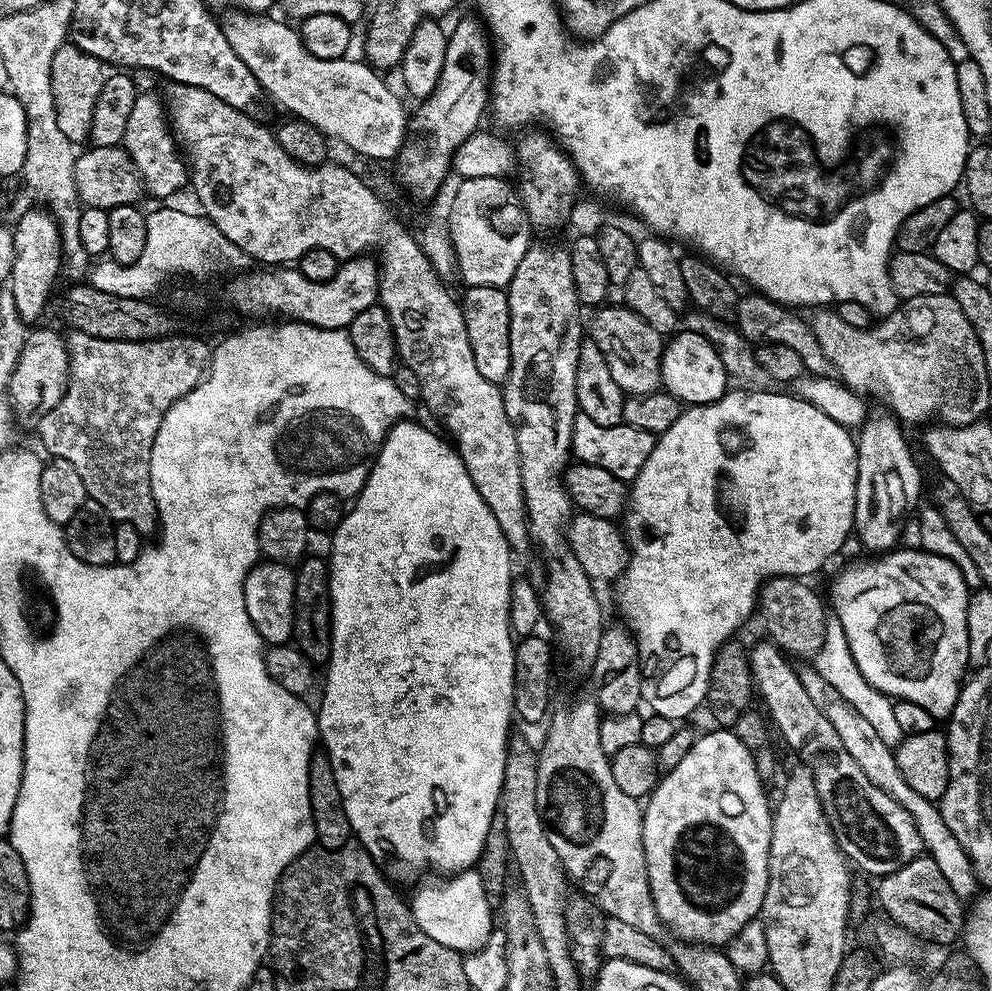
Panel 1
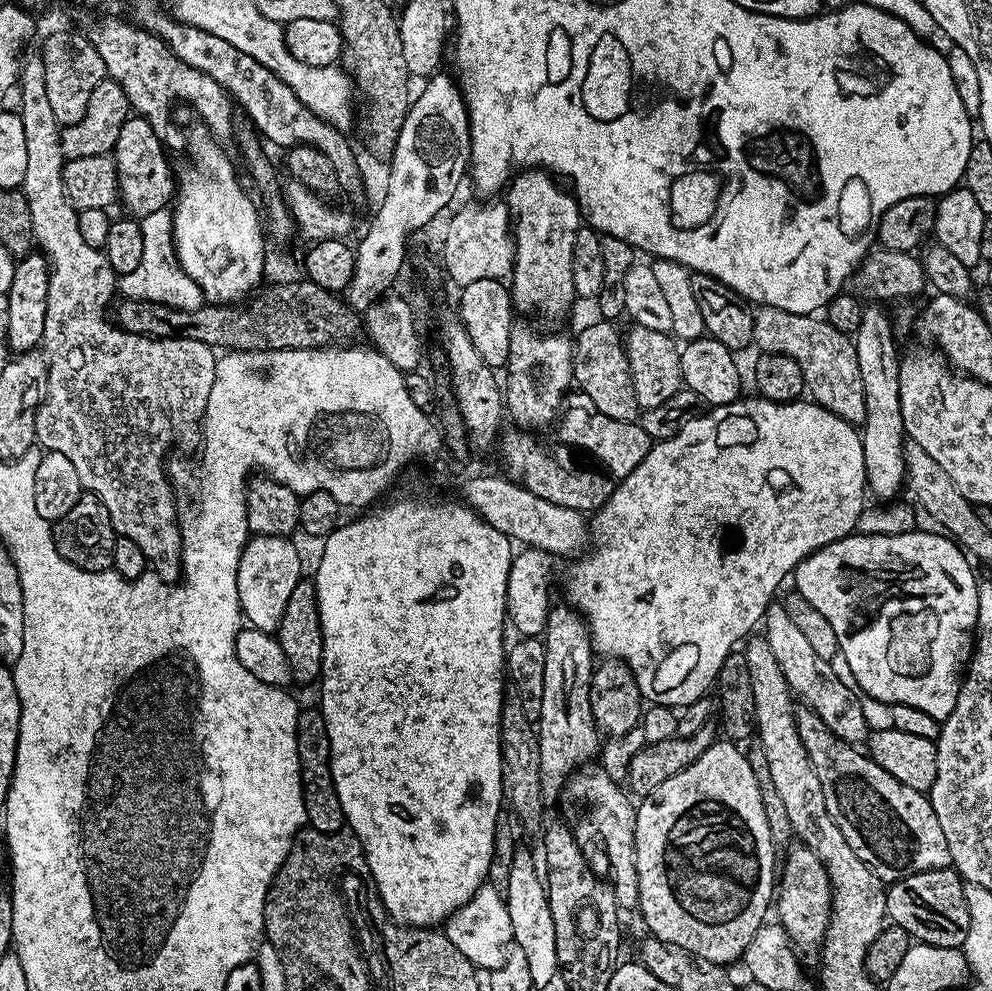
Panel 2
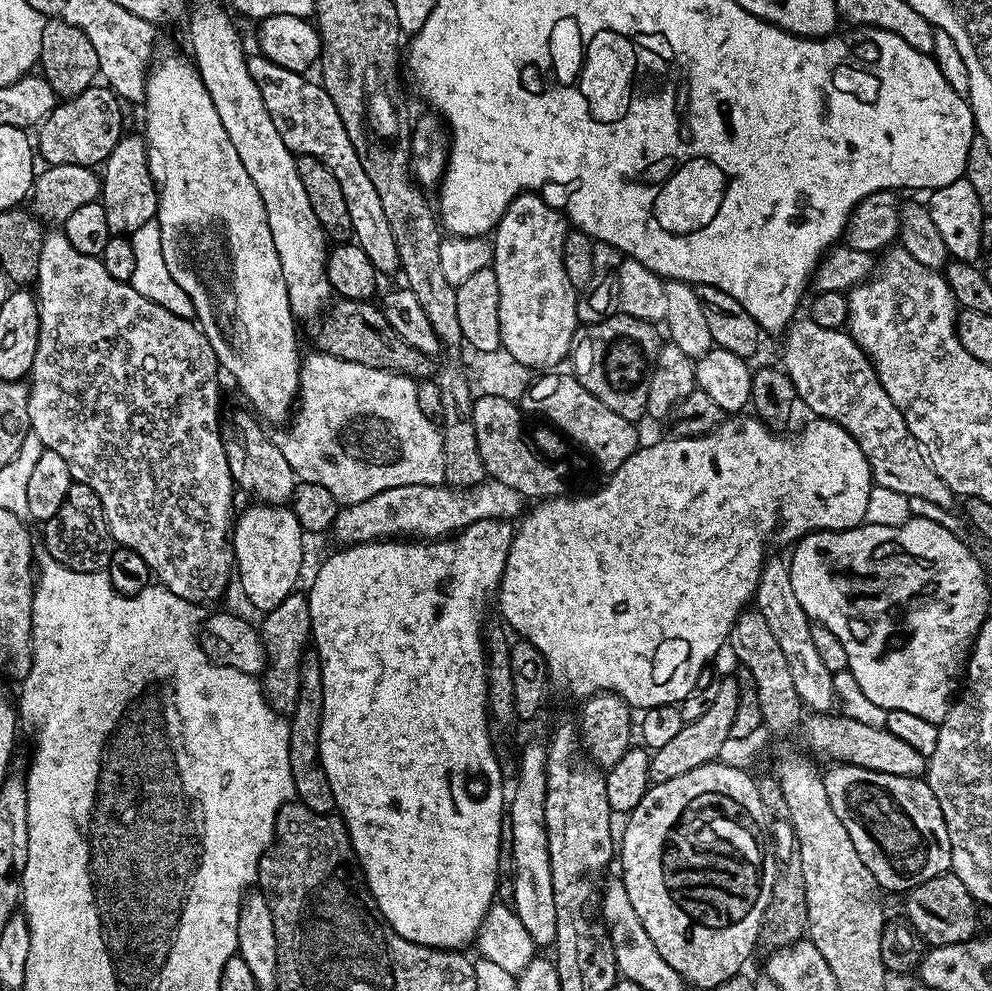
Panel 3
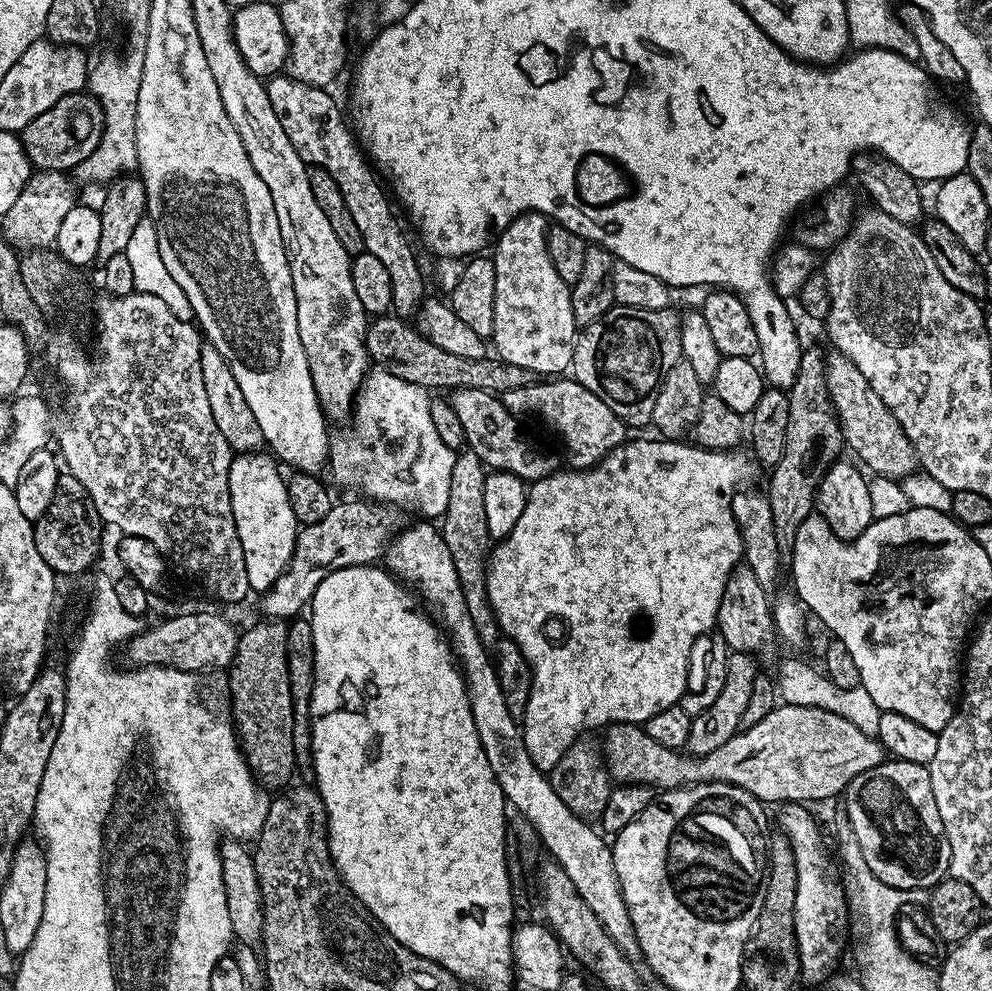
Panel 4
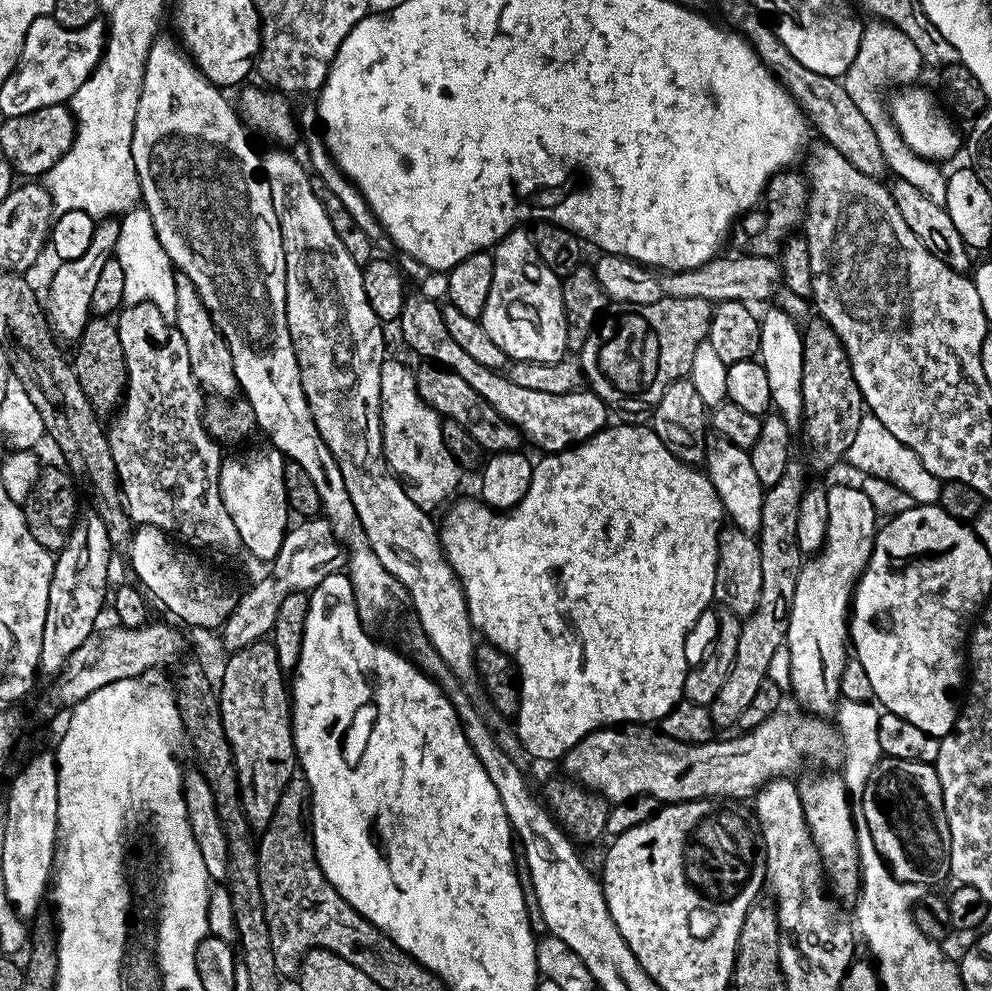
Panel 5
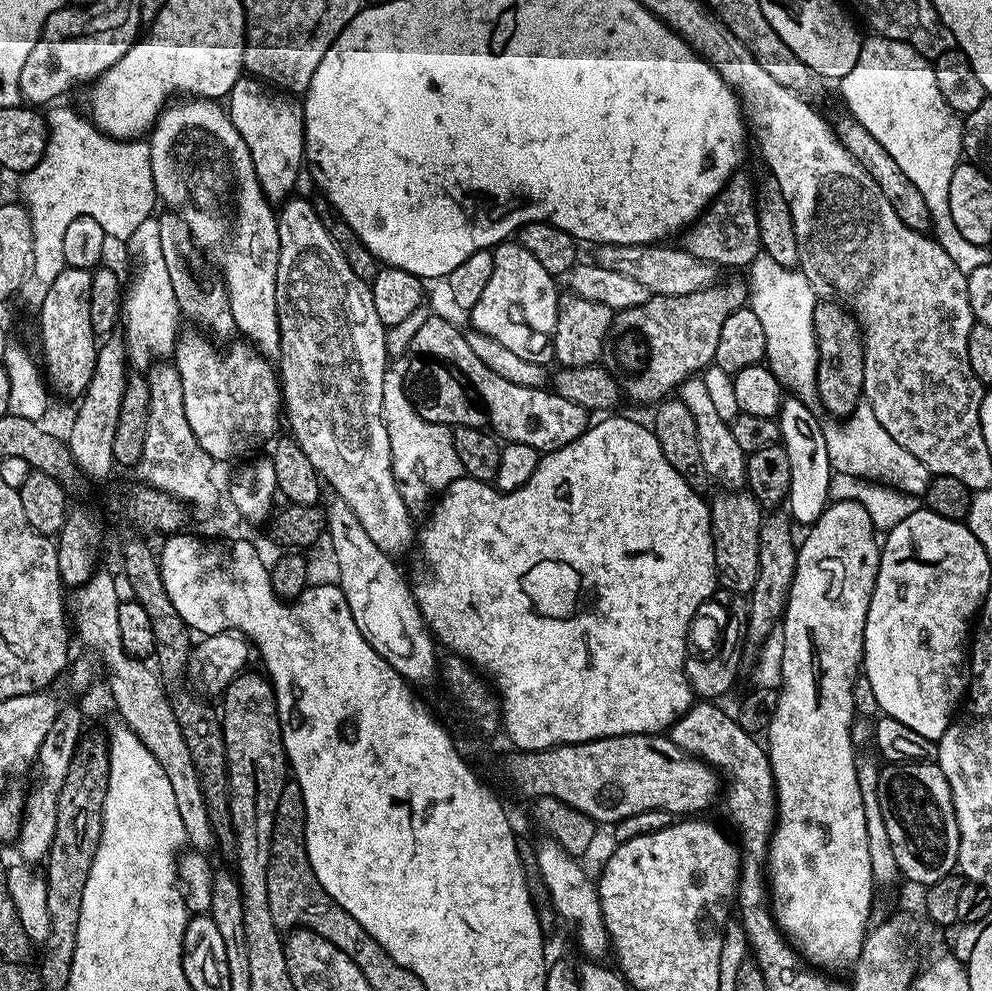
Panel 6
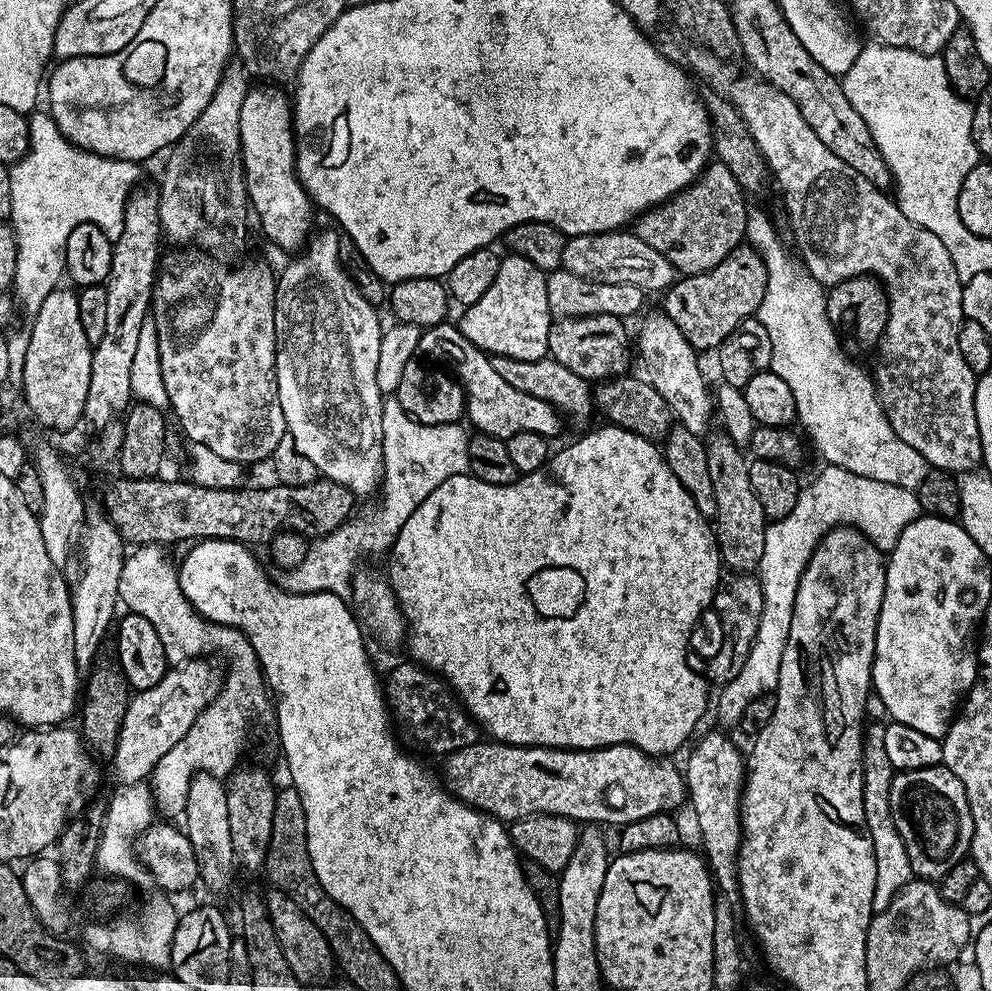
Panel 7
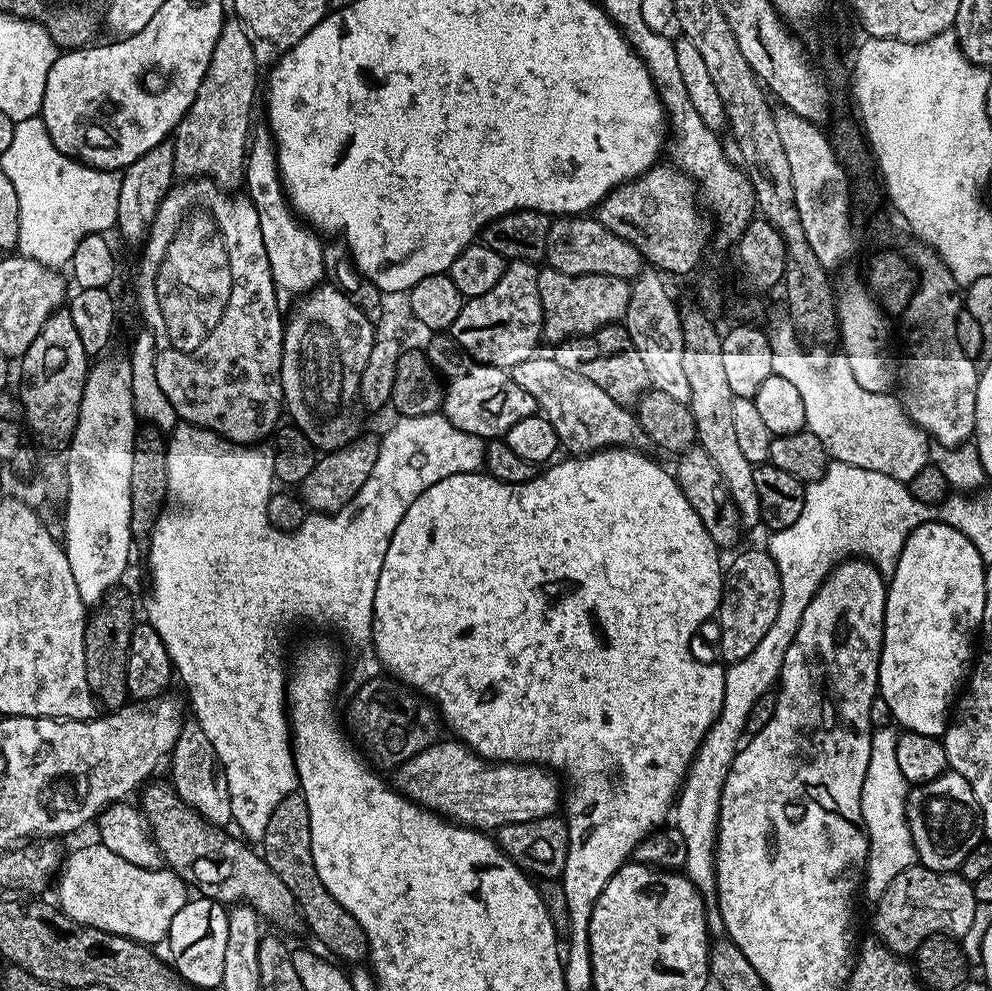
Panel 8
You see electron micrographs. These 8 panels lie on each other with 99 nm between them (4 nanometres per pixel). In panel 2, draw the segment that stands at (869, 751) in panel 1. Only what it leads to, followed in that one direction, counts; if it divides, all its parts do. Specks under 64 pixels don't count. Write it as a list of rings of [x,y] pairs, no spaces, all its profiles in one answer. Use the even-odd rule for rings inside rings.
[[[776,602],[765,610],[762,636],[767,640],[774,658],[778,658],[778,666],[782,666],[782,674],[786,674],[786,682],[792,688],[793,697],[803,707],[818,714],[818,718],[826,722],[826,726],[838,739],[853,746],[867,741],[870,729],[867,718],[862,714],[861,697],[853,689],[842,686],[836,668],[829,661],[818,658],[810,641],[799,632],[794,622],[790,622],[790,614],[786,614],[783,603]]]

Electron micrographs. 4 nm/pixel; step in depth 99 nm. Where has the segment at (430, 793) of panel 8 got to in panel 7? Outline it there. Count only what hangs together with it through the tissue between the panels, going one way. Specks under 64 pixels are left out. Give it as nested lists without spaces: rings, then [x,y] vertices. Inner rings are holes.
[[[484,738],[474,746],[462,746],[462,750],[449,752],[443,761],[443,779],[447,791],[457,800],[501,822],[549,812],[552,816],[567,816],[577,822],[588,820],[584,822],[592,826],[623,826],[665,809],[676,810],[672,808],[685,803],[685,773],[681,769],[679,772],[670,761],[648,756],[632,744],[611,744],[605,748],[523,748],[521,744],[501,744]]]

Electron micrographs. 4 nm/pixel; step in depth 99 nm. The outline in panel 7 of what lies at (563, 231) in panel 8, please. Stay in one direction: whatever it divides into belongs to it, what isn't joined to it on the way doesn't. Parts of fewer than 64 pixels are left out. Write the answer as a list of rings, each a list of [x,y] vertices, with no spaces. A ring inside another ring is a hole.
[[[635,231],[595,232],[585,236],[574,236],[564,241],[562,250],[563,271],[578,274],[587,280],[598,282],[626,282],[630,286],[643,288],[645,293],[663,293],[678,279],[676,268],[658,250],[642,242]]]

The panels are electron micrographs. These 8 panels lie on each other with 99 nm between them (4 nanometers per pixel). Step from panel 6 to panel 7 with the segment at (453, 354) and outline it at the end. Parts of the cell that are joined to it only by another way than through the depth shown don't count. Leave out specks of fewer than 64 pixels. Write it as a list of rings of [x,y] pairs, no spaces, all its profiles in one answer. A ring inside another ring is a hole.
[[[445,322],[423,329],[422,340],[427,347],[429,344],[434,351],[441,352],[452,363],[451,371],[464,387],[466,420],[473,424],[471,427],[475,431],[497,436],[505,442],[514,434],[523,432],[549,438],[555,438],[559,434],[561,413],[550,406],[550,402],[534,398],[534,394],[522,394],[522,390],[514,390],[514,386],[510,386],[510,382],[506,382],[506,378],[502,378],[502,374],[494,370],[489,353],[466,339],[455,323]]]

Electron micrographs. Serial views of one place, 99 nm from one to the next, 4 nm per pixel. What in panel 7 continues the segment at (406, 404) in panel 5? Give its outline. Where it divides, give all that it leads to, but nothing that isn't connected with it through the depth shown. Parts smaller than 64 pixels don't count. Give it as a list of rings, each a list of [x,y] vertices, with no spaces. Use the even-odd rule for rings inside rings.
[[[385,399],[382,414],[382,442],[380,443],[384,455],[384,474],[378,489],[380,504],[374,505],[373,508],[364,508],[361,512],[359,509],[355,515],[345,520],[341,528],[336,528],[330,534],[313,539],[306,558],[302,558],[302,562],[297,568],[289,568],[283,573],[283,587],[290,592],[333,592],[336,596],[347,597],[349,595],[348,583],[351,580],[353,583],[354,580],[352,567],[359,562],[360,556],[366,555],[367,552],[387,553],[402,530],[406,518],[410,518],[410,514],[414,514],[417,506],[434,489],[442,486],[442,482],[446,482],[446,478],[463,476],[468,472],[469,433],[463,432],[460,427],[459,423],[430,426],[417,420],[411,420],[396,399]]]

